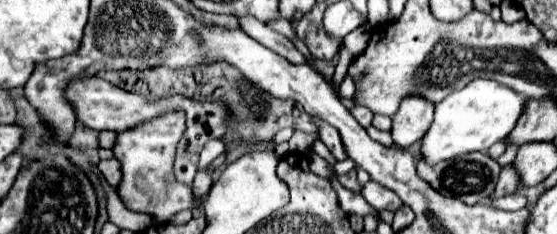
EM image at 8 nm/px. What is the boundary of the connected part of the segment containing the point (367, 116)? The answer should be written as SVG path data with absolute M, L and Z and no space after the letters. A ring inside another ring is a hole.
M355 104L355 106L350 110L350 112L364 128L372 124L374 114L367 107Z

